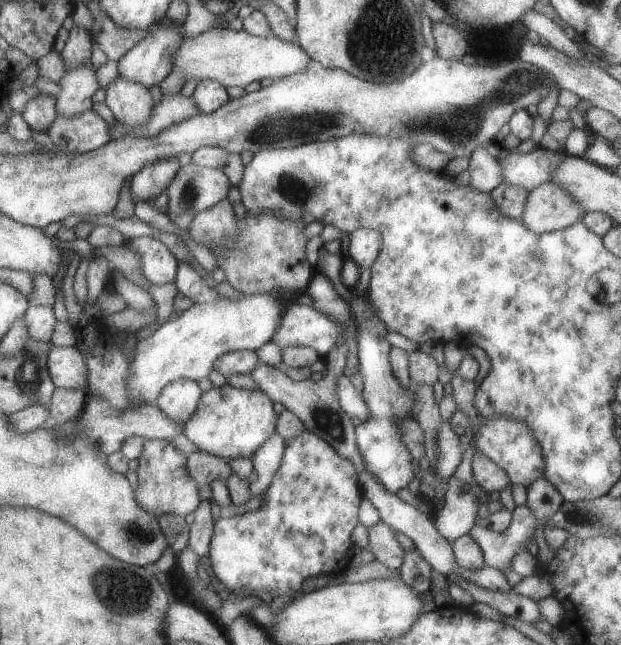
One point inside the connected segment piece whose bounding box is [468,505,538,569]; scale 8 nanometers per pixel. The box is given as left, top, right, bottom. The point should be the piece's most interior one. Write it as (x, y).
(498, 548)

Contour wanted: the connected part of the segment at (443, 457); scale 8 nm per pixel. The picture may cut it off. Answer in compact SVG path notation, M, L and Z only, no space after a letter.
M450 421L442 422L442 426L438 428L436 442L440 448L440 456L434 464L434 472L438 474L439 479L448 480L462 462L466 447L462 446L460 436L454 432Z

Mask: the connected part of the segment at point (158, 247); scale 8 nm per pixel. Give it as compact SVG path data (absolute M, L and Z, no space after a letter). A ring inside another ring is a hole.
M153 237L131 238L128 246L140 256L140 270L150 284L173 282L177 275L179 261L159 239Z

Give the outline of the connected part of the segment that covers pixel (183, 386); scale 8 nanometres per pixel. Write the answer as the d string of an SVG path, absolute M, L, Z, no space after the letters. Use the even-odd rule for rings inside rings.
M175 380L162 388L157 405L168 418L185 424L194 414L202 393L195 380Z

